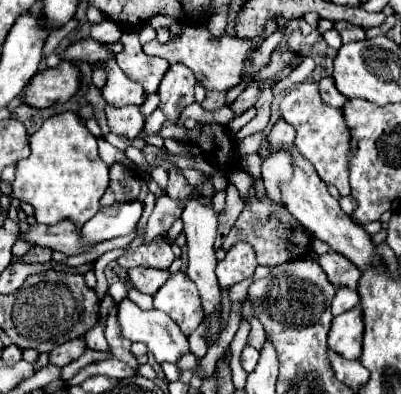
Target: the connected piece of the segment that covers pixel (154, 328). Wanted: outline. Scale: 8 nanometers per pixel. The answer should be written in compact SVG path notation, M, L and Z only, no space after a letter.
M124 299L122 303L118 303L118 323L122 327L122 335L130 341L140 341L148 347L148 351L154 355L154 359L158 363L174 363L178 365L180 357L190 353L190 343L188 337L180 331L180 327L162 311L142 311L136 303L132 303L130 299Z

